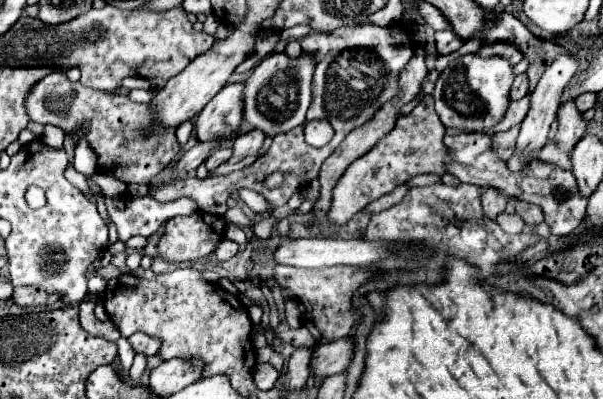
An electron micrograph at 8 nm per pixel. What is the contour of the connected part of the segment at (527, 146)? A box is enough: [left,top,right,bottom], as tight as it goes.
[515,55,579,163]

